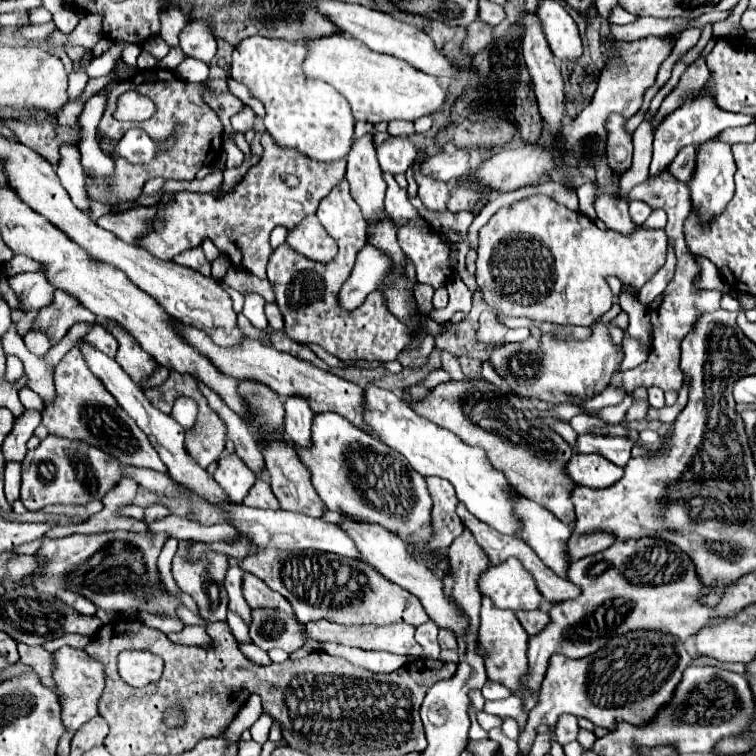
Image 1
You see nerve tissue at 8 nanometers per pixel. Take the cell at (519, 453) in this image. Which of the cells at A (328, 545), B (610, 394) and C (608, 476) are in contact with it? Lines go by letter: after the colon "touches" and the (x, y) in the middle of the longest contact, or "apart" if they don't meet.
A: apart
B: apart
C: touches (566, 470)

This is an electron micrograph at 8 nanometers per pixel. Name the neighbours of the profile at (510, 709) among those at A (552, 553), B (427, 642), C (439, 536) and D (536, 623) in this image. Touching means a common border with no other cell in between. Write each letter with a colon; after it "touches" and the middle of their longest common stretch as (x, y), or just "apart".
A: apart
B: apart
C: apart
D: apart

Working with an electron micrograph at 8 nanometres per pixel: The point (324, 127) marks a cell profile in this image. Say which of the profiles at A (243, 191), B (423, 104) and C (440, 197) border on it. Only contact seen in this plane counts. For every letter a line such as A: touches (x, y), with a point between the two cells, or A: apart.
A: touches (300, 151)
B: touches (327, 82)
C: apart

